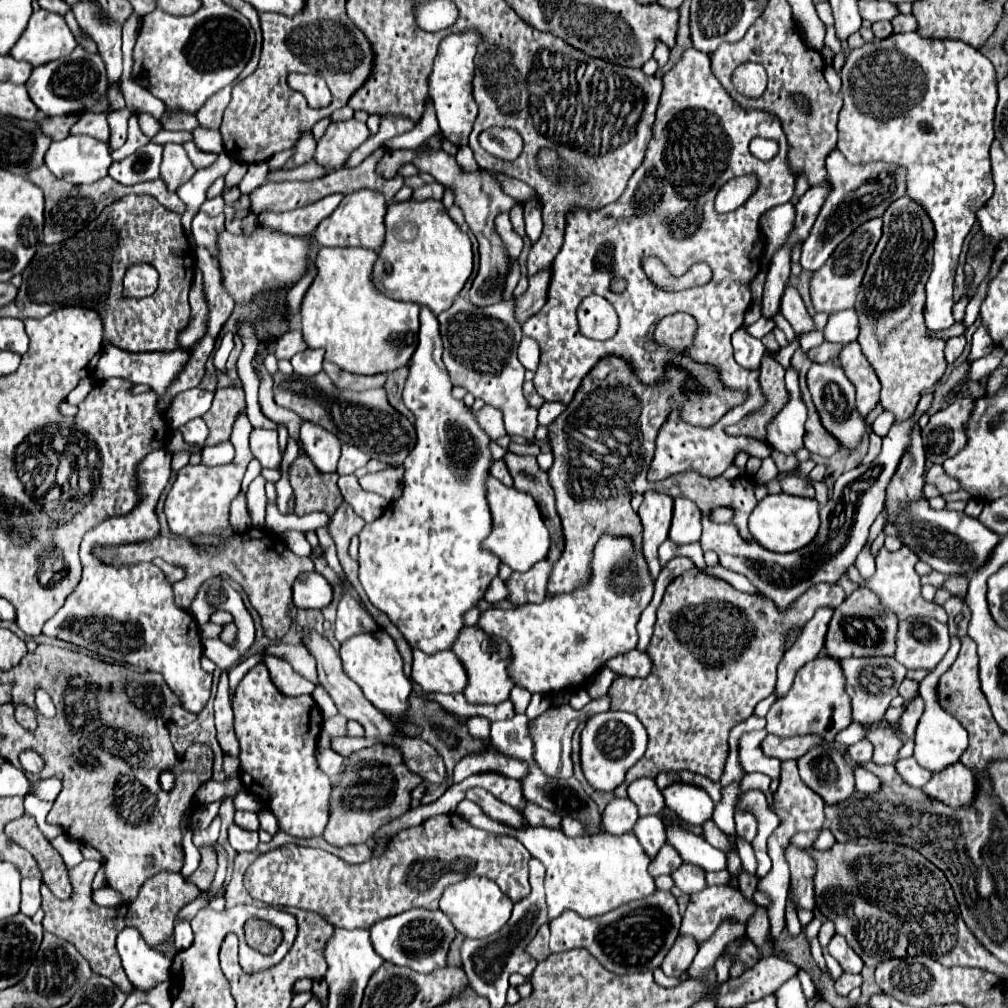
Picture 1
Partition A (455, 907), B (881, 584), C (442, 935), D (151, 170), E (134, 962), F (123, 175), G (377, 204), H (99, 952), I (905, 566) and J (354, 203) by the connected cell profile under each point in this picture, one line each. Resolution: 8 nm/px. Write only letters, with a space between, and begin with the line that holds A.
A
B I
C
D F
E
G J
H

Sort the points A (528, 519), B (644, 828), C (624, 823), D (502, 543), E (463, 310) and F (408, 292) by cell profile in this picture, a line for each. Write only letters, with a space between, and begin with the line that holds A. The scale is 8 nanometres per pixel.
A D
B
C
E
F

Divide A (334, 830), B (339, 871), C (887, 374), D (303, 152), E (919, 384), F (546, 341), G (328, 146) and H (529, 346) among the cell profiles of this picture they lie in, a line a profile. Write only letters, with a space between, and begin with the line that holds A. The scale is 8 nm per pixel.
A
B
C E
D
F
G
H

